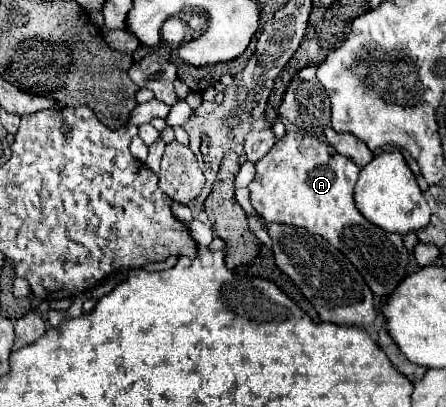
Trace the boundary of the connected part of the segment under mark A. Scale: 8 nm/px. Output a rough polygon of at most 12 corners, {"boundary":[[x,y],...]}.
{"boundary":[[287,132],[249,184],[267,224],[323,236],[383,298],[409,250],[355,208],[359,166]]}

